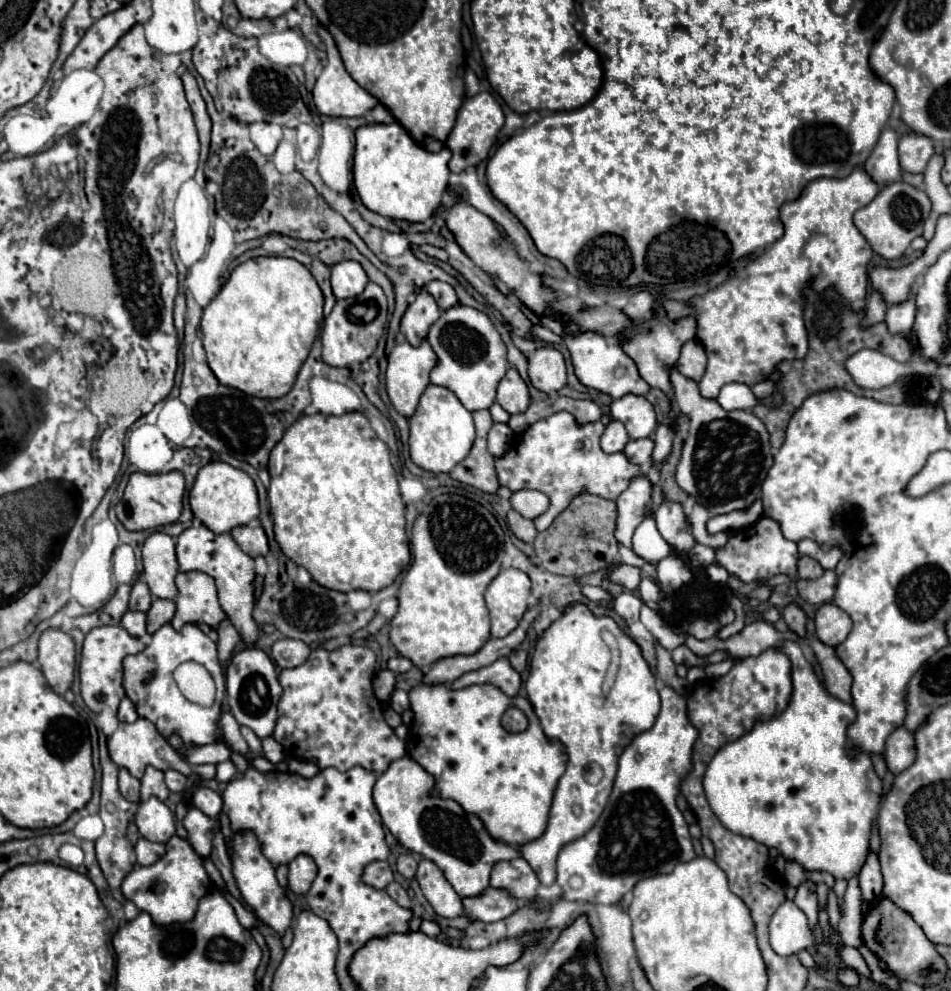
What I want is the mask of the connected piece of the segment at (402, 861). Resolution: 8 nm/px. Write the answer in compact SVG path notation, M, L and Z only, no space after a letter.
M401 855L397 859L397 871L405 877L405 879L413 879L417 873L417 861L411 855Z

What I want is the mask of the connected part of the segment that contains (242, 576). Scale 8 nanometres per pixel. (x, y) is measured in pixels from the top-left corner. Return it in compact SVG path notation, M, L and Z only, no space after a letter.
M205 525L185 529L177 537L177 561L179 561L179 571L201 571L215 579L219 601L223 611L229 615L229 621L235 625L245 645L255 645L261 627L257 625L257 621L253 621L253 605L255 605L253 587L251 587L251 581L255 577L253 559L239 549L231 533L215 535Z

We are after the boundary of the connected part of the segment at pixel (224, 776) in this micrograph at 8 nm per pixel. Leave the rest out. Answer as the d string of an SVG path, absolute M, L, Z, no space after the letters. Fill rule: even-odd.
M229 759L229 761L223 761L223 763L217 765L217 779L223 781L223 783L231 781L231 779L235 777L235 773L237 773L237 767L235 767L235 763L233 763L231 759Z

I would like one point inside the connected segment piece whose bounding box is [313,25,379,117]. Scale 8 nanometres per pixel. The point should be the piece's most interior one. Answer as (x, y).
(335, 94)

